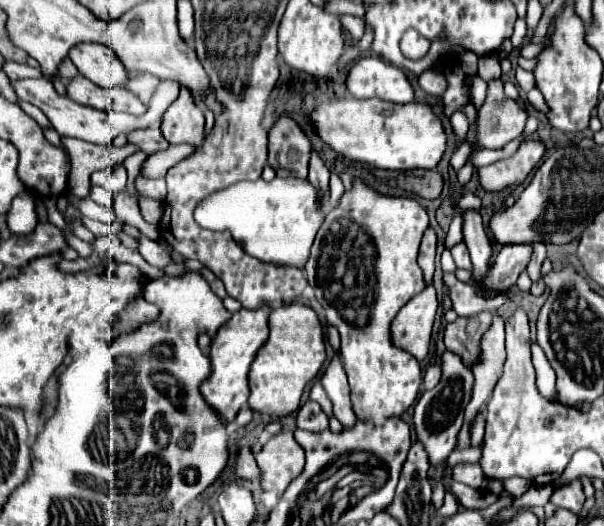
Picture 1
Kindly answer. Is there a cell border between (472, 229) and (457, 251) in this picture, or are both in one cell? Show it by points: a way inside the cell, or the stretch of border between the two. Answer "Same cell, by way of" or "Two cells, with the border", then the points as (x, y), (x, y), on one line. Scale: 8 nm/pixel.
Two cells, with the border (463, 241), (466, 243), (467, 249), (469, 250), (472, 271)

